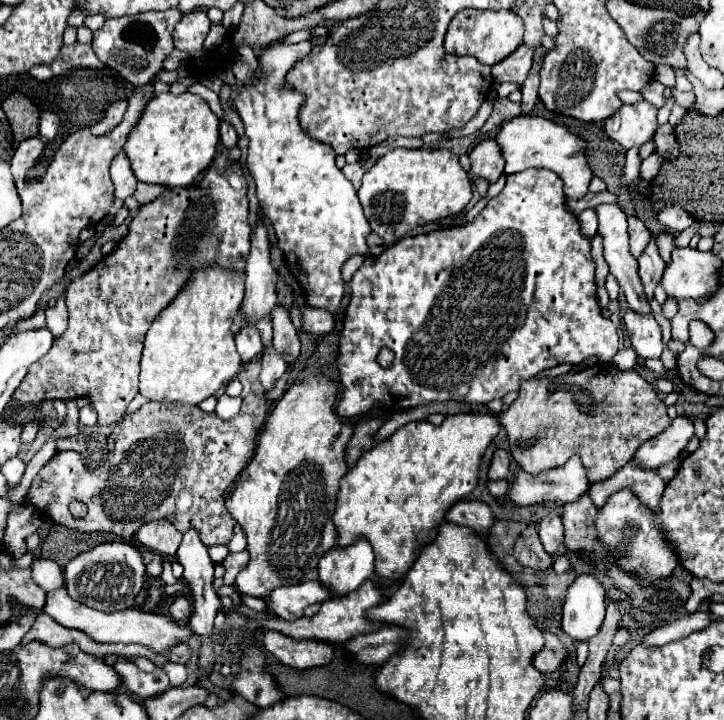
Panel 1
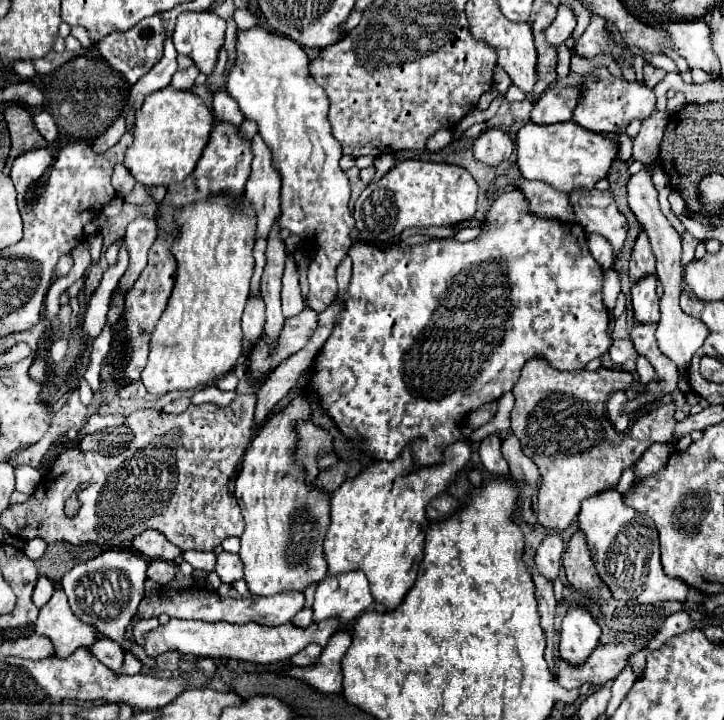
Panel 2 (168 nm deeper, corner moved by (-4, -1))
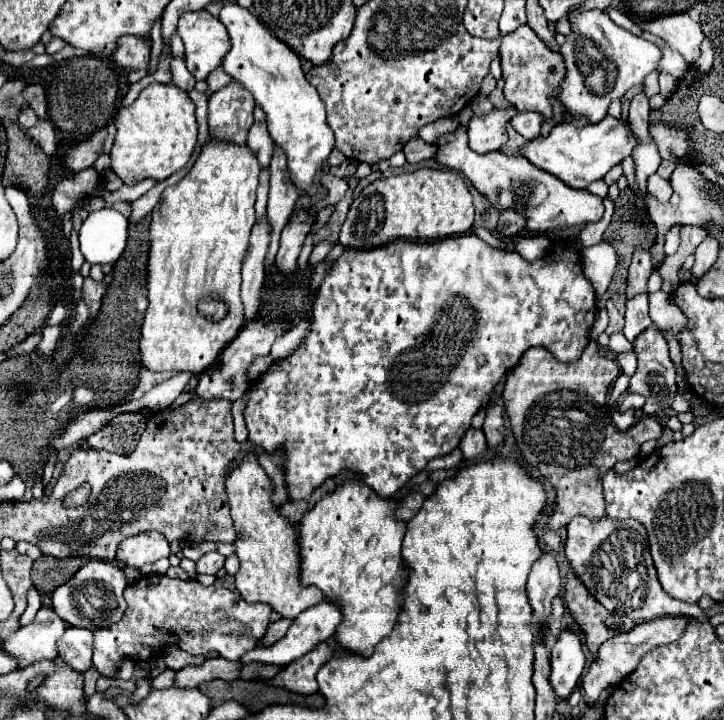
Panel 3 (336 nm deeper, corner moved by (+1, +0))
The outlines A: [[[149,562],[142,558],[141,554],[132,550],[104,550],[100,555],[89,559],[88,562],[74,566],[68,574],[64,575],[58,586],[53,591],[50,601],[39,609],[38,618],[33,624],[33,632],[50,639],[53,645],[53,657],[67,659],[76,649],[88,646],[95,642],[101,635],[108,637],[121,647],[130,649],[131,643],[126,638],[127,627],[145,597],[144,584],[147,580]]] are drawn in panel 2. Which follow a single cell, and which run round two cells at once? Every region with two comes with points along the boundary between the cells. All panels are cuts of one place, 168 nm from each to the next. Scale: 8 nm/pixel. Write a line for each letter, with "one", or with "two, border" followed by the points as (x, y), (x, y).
A: two, border (57, 586), (66, 595), (71, 610), (83, 622), (91, 625), (99, 634)

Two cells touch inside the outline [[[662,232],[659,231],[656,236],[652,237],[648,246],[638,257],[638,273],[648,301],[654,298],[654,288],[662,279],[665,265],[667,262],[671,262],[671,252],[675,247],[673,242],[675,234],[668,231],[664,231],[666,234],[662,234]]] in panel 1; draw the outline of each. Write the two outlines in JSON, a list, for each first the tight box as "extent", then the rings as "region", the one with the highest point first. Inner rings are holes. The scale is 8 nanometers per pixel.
[{"extent":[655,231,675,264],"region":[[[659,231],[655,237],[657,242],[657,249],[659,249],[660,256],[663,258],[665,264],[671,262],[671,252],[675,247],[673,242],[675,234],[672,232],[664,231],[666,234],[662,234],[663,231]]]},{"extent":[638,237,666,301],"region":[[[652,237],[648,246],[638,257],[638,264],[638,273],[643,284],[645,297],[648,298],[648,301],[651,301],[654,298],[654,288],[660,283],[666,265],[660,256],[659,249],[657,249],[655,237]]]}]

